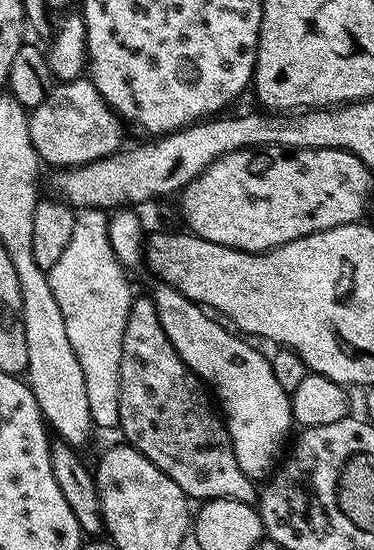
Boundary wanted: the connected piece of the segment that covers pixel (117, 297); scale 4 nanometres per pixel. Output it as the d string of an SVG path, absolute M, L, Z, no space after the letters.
M99 207L78 210L71 239L47 274L51 293L55 293L55 301L59 301L63 313L63 325L67 325L71 349L75 349L79 369L83 369L87 409L91 409L91 417L98 428L113 429L119 421L119 361L123 329L127 325L127 313L135 291L129 288L126 268L117 259L109 240L109 220L110 216Z

